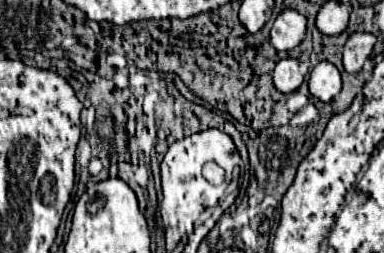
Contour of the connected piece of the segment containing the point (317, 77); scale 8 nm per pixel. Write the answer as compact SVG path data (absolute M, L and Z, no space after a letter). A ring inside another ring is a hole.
M324 61L324 63L318 63L312 73L310 73L310 93L320 99L322 103L330 103L342 89L342 79L340 79L340 73L338 69Z

